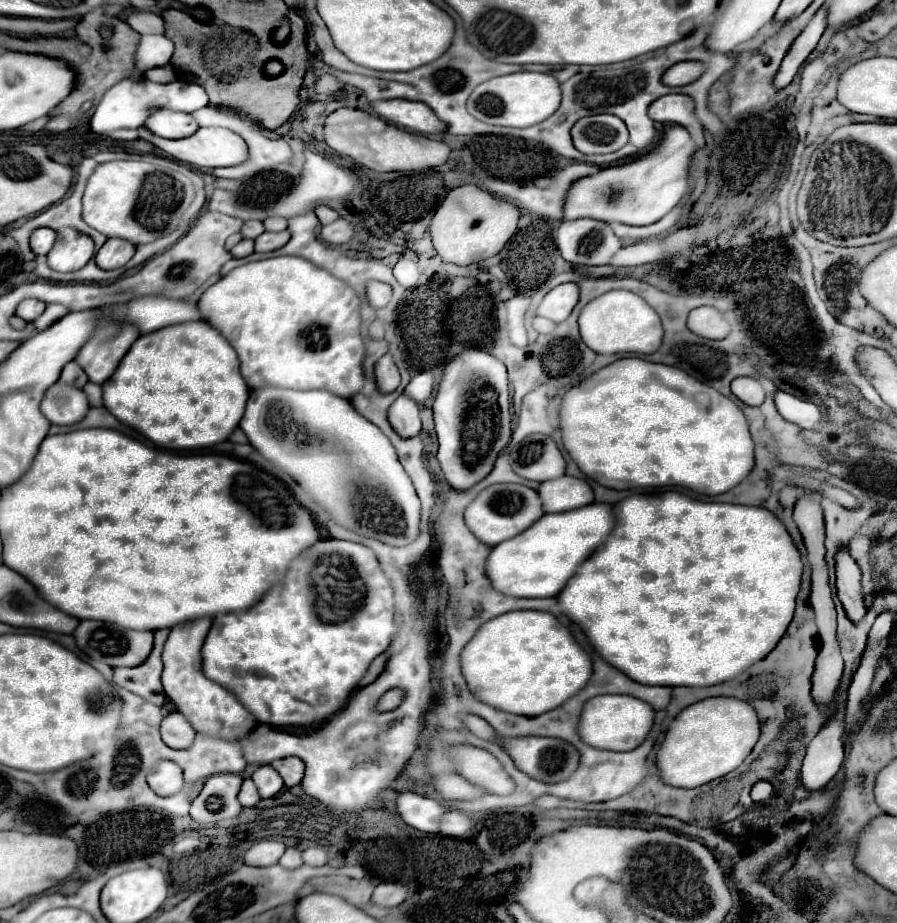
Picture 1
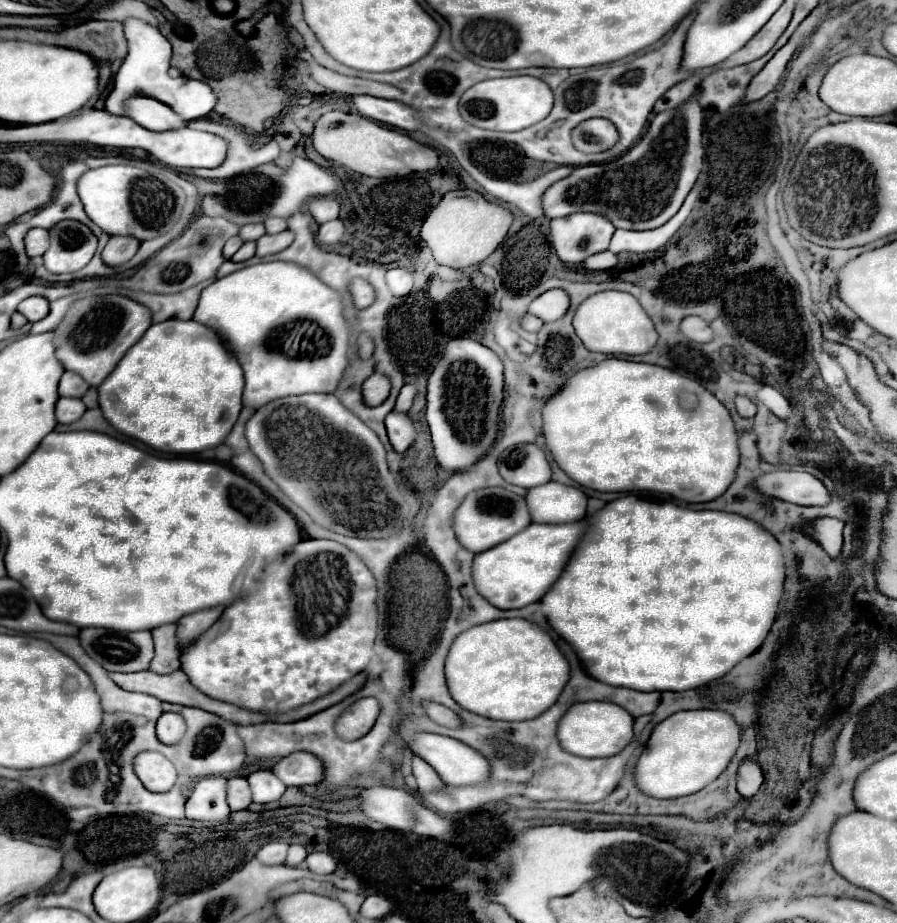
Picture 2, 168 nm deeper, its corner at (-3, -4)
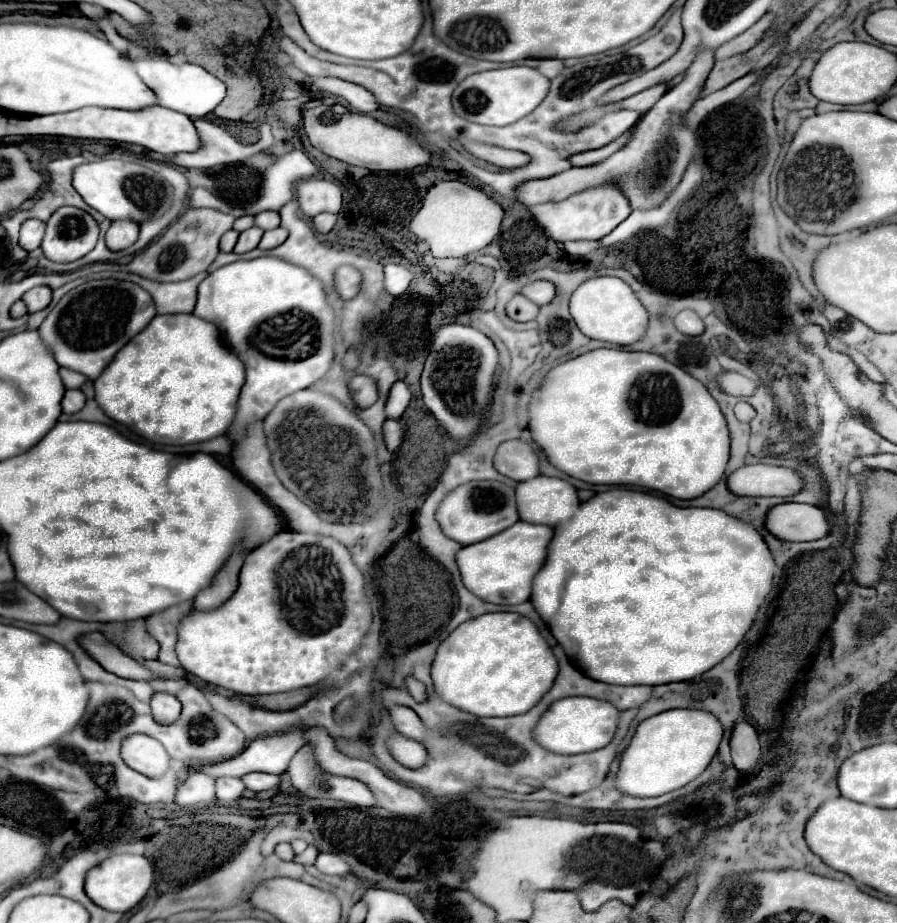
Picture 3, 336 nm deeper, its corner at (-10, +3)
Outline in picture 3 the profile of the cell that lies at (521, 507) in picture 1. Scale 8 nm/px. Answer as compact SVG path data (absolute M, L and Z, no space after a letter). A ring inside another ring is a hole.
M469 482L461 488L453 490L445 500L441 502L437 510L437 520L445 532L445 536L457 540L463 546L477 544L481 540L487 540L515 522L519 522L517 512L517 496L515 488L503 484L503 482Z

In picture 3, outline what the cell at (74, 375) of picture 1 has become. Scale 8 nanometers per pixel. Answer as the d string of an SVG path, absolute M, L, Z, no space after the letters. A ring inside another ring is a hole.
M61 368L59 374L61 374L61 380L63 380L65 388L81 388L89 380L87 376L81 376L79 372L73 372L69 368Z

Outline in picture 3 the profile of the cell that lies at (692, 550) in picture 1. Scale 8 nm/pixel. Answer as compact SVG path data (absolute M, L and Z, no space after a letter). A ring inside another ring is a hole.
M615 488L609 492L601 492L595 498L581 504L577 514L565 524L559 524L555 528L553 546L549 550L549 558L541 572L537 574L537 580L533 582L533 596L531 602L535 604L541 618L549 624L553 636L557 642L565 648L571 662L581 668L585 674L589 674L593 680L607 682L607 684L669 684L663 682L663 678L689 678L701 676L703 672L717 666L721 660L725 660L745 638L745 634L751 630L757 612L761 610L765 598L775 588L775 560L773 554L763 540L763 536L749 524L735 516L729 516L715 508L679 508L671 502L645 494L641 490L627 490L627 488Z

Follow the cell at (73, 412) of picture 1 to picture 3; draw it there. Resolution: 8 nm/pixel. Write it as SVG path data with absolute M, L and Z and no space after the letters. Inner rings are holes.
M67 390L61 406L63 406L65 414L75 414L85 406L85 394L81 390Z

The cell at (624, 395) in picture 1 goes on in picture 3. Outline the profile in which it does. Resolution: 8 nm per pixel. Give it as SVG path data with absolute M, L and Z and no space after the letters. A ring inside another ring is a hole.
M601 348L559 364L535 390L529 414L533 440L545 450L549 462L589 484L647 486L681 500L691 500L709 492L723 478L729 462L729 428L717 400L705 384L651 352Z

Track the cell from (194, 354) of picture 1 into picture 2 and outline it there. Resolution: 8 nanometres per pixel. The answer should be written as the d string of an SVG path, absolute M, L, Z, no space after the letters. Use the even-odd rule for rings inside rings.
M168 319L150 325L146 335L130 347L118 367L98 387L98 403L104 419L120 433L164 453L200 453L220 445L242 409L244 375L240 363L222 347L218 335L206 325L188 319Z

